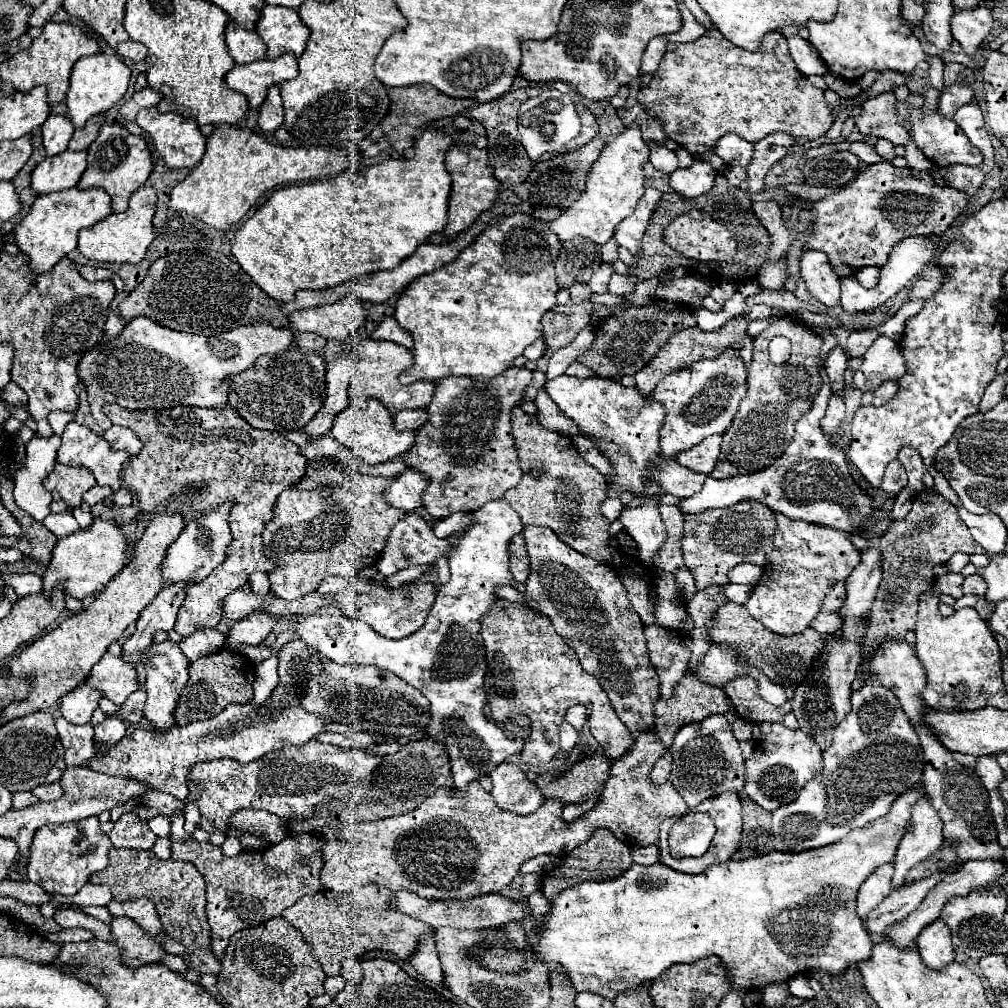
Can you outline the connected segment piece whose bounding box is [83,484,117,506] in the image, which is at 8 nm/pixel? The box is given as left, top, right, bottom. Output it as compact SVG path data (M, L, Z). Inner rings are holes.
M95 484L93 488L89 488L89 490L83 494L83 502L87 502L87 504L93 506L93 504L100 503L103 499L108 499L109 496L113 502L113 496L115 496L115 494L117 494L117 492L111 492L109 486L99 486L99 484Z

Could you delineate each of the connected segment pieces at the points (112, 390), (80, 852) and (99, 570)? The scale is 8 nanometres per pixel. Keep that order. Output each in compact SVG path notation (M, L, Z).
M135 318L129 322L117 338L107 342L99 342L93 350L89 350L79 362L79 378L87 384L87 394L91 400L91 416L95 422L109 430L111 422L101 412L103 404L117 402L129 410L143 408L171 408L171 406L201 406L201 408L225 408L229 400L229 378L249 370L259 356L279 354L295 346L295 334L289 328L273 328L269 324L241 326L227 330L219 336L201 336L201 334L185 334L159 326L149 318Z
M85 818L69 826L43 826L35 834L35 844L29 856L29 880L39 884L45 892L73 896L85 886L91 874L101 872L109 864L109 850L113 848L107 832L101 830L99 818Z
M95 518L89 530L77 530L57 540L51 562L43 576L45 596L49 596L57 584L61 584L63 592L71 594L73 598L85 598L95 590L103 590L107 582L129 562L129 556L125 552L127 552L127 542L121 528L109 520Z

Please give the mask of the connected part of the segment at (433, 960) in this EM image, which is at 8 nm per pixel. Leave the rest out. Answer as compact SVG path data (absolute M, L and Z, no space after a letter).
M429 934L429 938L425 938L425 942L421 942L421 950L417 950L417 954L413 954L413 958L409 958L409 962L413 964L413 968L429 982L435 984L443 984L445 974L435 950L435 940L433 934Z

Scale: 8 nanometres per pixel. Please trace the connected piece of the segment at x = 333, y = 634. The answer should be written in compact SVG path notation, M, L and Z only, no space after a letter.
M503 498L481 506L481 510L473 512L473 520L475 526L463 534L453 554L449 554L451 582L439 588L425 624L409 638L387 640L361 620L331 614L299 616L293 624L297 638L329 660L387 668L413 688L419 688L431 702L431 720L425 726L425 736L439 742L449 756L457 790L481 774L493 772L513 754L519 754L519 744L483 714L483 706L487 704L483 690L487 660L481 642L481 622L499 600L497 588L507 584L515 586L515 578L509 572L509 544L511 538L523 530L523 524Z

